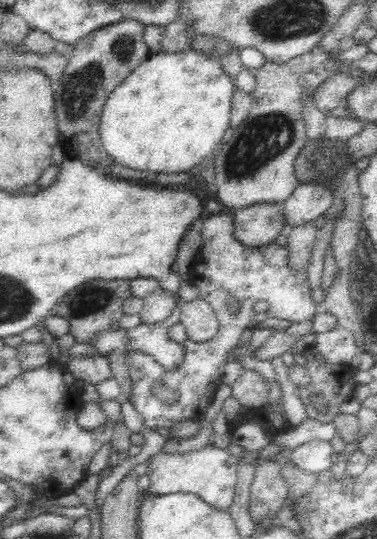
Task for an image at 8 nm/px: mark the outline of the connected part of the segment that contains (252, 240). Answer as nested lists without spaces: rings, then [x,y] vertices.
[[[258,203],[250,205],[244,209],[236,209],[232,213],[232,221],[234,221],[234,230],[232,235],[234,239],[249,247],[262,246],[272,243],[275,238],[284,233],[284,223],[282,223],[282,213],[280,213],[281,204],[274,203]]]

